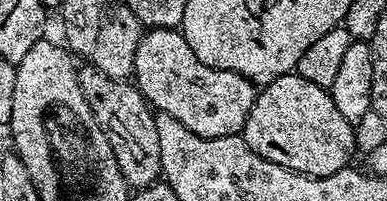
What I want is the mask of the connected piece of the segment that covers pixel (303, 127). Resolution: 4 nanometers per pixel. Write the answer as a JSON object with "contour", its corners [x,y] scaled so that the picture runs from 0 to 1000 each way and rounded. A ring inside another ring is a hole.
{"contour":[[[749,363],[682,418],[667,448],[664,493],[649,522],[649,562],[633,607],[628,667],[638,721],[659,761],[669,761],[669,781],[711,821],[731,821],[742,841],[767,851],[775,871],[845,881],[904,826],[902,786],[917,771],[912,637],[915,617],[902,612],[897,582],[876,562],[876,542],[866,542],[866,502],[842,438],[804,423],[804,403],[793,403],[778,373]]]}

